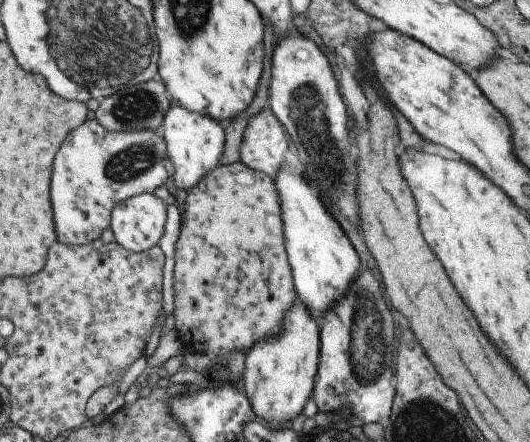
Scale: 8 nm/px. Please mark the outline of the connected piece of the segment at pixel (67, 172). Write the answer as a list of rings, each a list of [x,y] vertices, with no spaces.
[[[92,119],[70,132],[62,144],[62,150],[56,154],[50,188],[58,242],[82,246],[101,238],[101,234],[111,228],[111,212],[117,204],[139,194],[153,194],[156,188],[168,185],[170,175],[166,169],[166,158],[169,156],[162,126],[154,130],[118,132],[106,130],[96,119]]]

